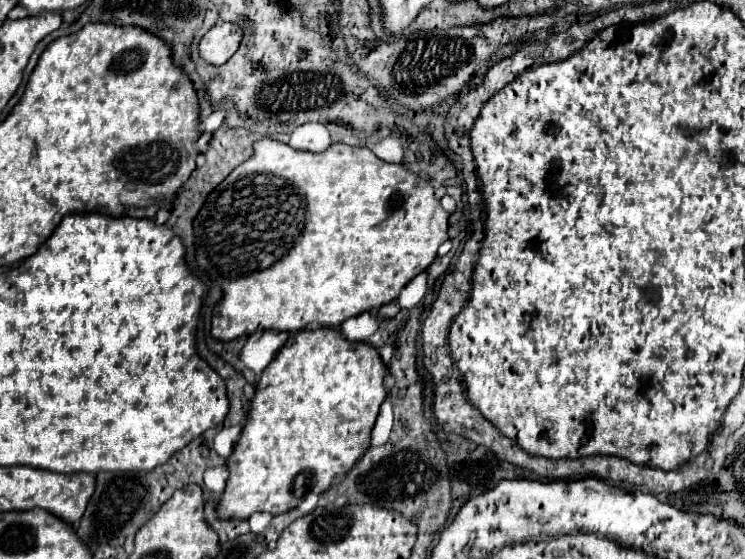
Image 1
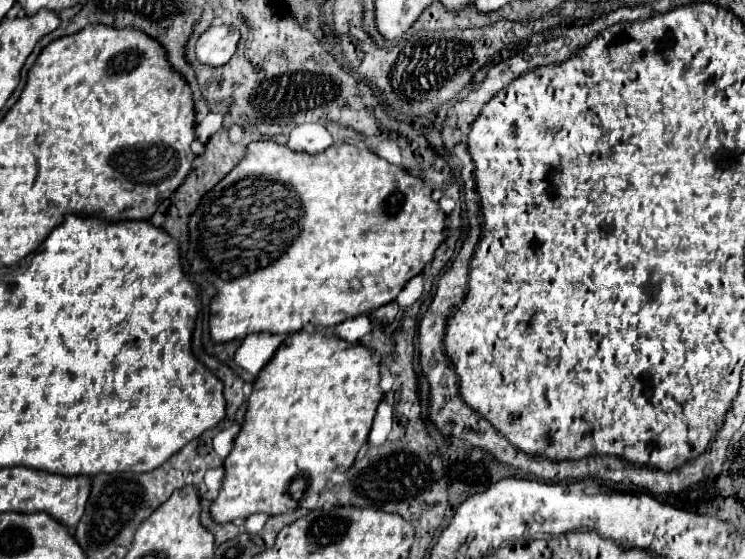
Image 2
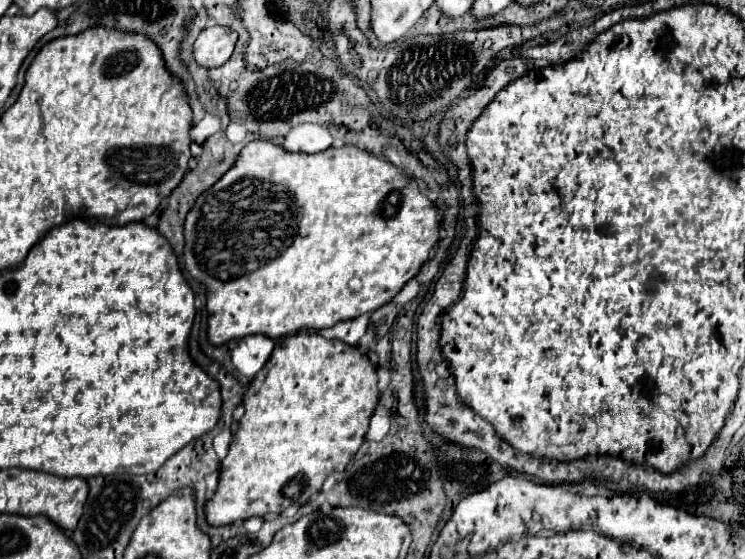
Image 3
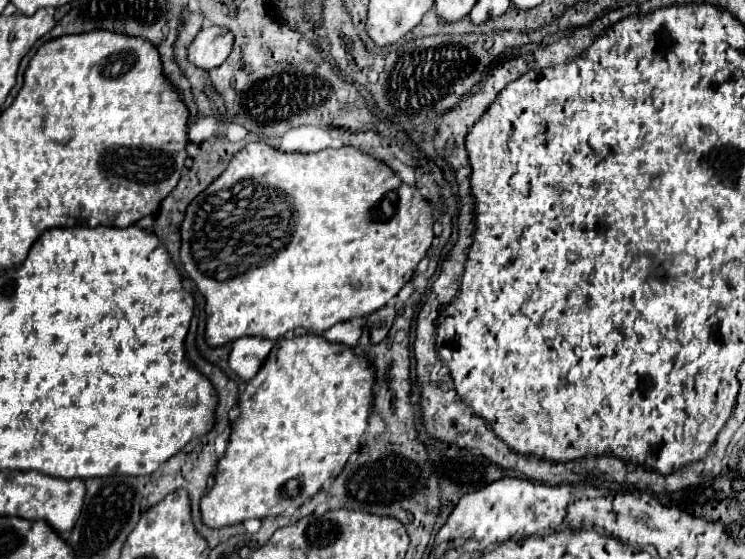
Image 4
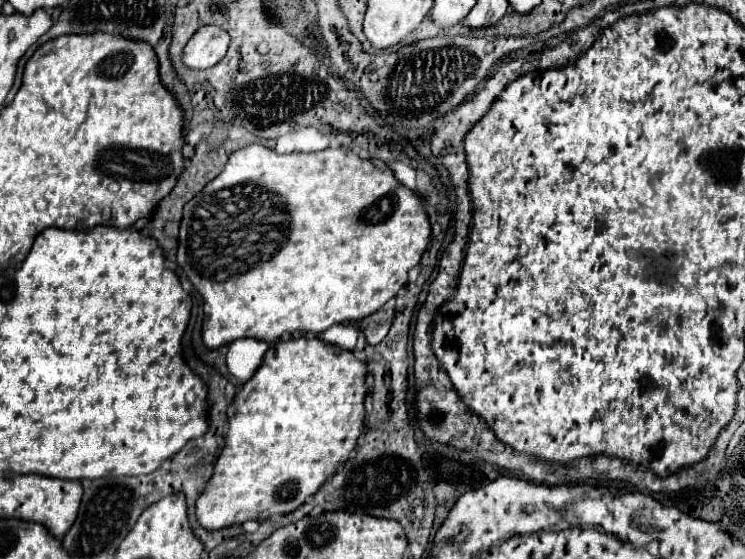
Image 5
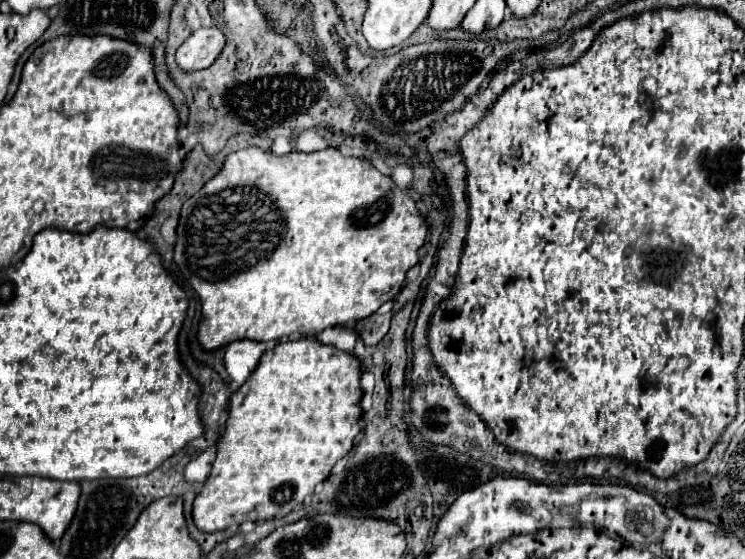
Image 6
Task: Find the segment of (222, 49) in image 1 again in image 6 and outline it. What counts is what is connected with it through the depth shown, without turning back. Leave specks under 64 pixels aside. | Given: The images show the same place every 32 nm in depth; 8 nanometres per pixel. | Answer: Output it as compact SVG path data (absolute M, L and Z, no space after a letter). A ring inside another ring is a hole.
M200 28L176 50L176 62L184 72L208 68L220 56L224 42L218 28Z

